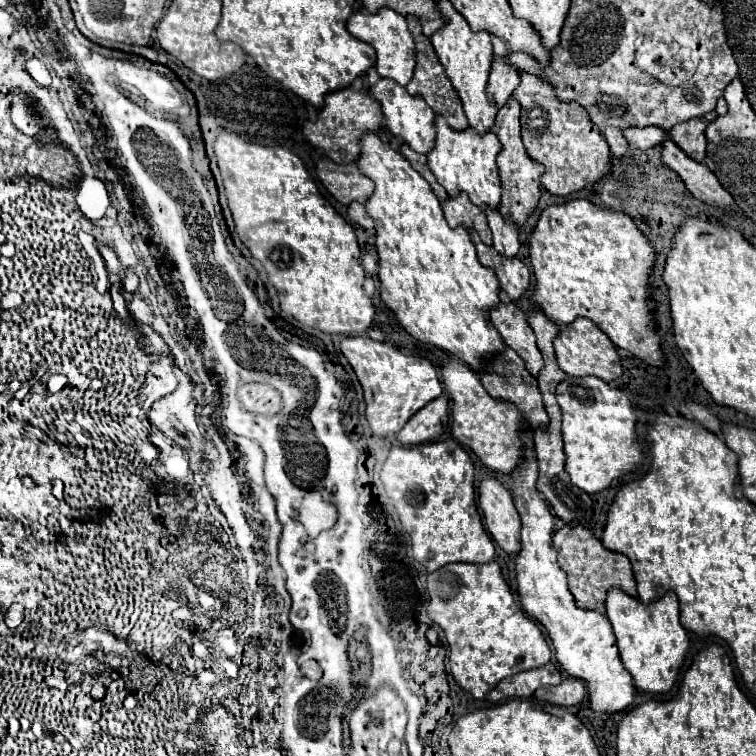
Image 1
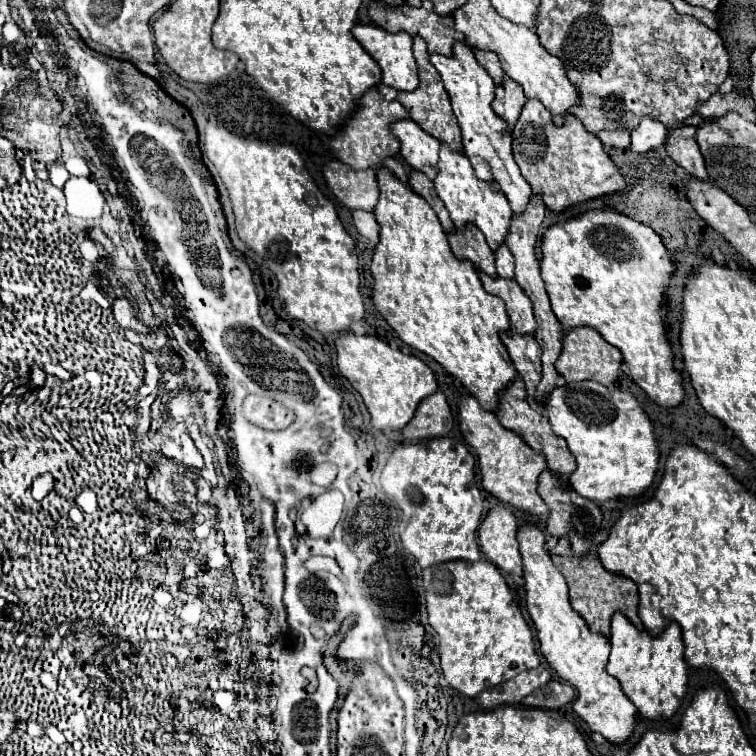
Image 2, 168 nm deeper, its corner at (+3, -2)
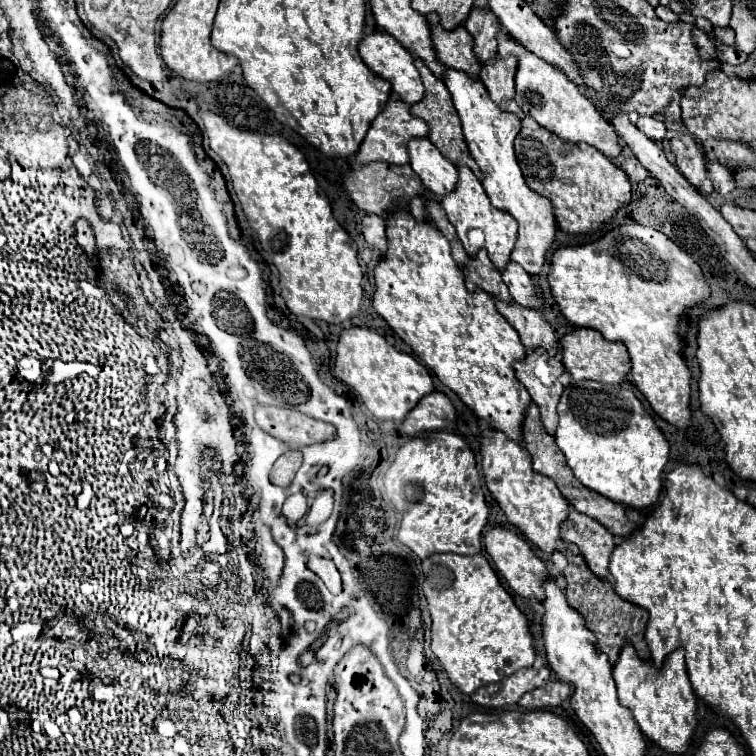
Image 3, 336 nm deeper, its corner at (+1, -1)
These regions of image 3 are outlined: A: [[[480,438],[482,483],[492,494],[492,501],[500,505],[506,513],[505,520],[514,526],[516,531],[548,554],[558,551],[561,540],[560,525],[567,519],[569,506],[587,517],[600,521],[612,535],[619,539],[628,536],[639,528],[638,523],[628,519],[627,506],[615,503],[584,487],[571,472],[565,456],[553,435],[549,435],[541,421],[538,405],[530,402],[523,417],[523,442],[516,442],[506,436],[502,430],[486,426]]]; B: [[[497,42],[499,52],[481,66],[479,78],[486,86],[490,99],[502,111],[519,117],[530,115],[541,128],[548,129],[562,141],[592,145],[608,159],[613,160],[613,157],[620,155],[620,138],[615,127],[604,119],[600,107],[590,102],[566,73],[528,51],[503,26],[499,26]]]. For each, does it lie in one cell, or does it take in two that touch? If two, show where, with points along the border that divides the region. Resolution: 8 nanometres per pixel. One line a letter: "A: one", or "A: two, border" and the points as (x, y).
A: two, border (522, 443), (522, 446), (529, 455), (531, 467), (536, 472), (548, 476), (569, 505)
B: two, border (496, 55), (501, 57), (513, 55), (516, 58), (514, 100), (524, 115)

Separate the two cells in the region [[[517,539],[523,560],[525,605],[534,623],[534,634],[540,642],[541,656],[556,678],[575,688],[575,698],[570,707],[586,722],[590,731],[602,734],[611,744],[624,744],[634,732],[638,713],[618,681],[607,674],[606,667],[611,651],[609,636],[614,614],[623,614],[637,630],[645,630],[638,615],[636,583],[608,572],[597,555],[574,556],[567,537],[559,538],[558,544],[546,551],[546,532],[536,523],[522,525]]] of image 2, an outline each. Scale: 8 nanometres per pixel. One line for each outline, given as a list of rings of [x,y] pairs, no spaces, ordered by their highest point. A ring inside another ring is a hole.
[[[526,523],[517,533],[519,551],[523,560],[526,608],[534,623],[541,656],[544,656],[554,676],[575,688],[575,698],[570,704],[591,732],[598,732],[611,744],[628,741],[636,726],[638,713],[631,700],[625,696],[618,681],[607,674],[611,645],[609,639],[592,632],[584,618],[574,611],[568,596],[566,579],[544,549],[546,532],[536,523]]]
[[[567,537],[558,539],[558,544],[549,551],[550,559],[560,570],[568,586],[568,596],[574,611],[584,618],[588,628],[609,639],[611,636],[611,622],[614,614],[620,613],[634,625],[637,630],[644,631],[645,626],[638,615],[639,594],[634,583],[629,578],[611,574],[602,566],[597,555],[577,557],[572,553],[570,541]]]

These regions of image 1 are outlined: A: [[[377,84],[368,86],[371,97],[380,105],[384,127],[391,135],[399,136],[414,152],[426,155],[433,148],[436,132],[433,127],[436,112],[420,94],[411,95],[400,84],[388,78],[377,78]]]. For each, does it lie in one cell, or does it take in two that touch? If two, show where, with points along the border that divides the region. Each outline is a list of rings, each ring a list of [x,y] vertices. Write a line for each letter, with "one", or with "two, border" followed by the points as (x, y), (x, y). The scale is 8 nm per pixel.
A: one

